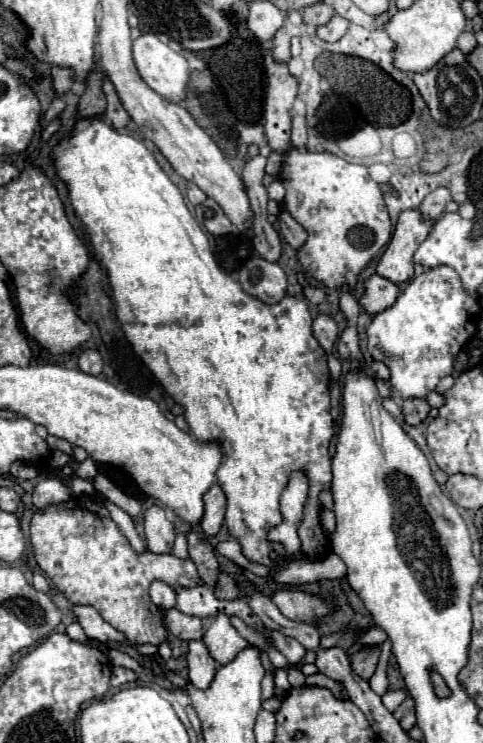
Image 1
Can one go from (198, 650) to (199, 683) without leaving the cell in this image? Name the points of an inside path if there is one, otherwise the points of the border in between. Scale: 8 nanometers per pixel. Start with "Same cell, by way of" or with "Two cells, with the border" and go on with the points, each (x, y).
Same cell, by way of (205, 663)

